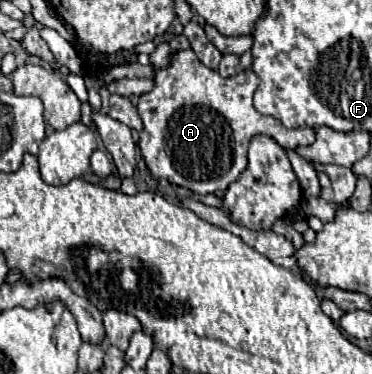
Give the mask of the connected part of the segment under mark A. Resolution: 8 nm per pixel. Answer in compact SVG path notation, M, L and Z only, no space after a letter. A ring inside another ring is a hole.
M190 48L176 52L170 68L156 72L154 88L148 94L142 94L136 104L136 110L144 124L144 128L140 130L138 146L150 174L156 180L168 180L170 184L184 186L196 194L212 194L218 190L224 192L228 184L234 182L248 164L246 150L250 136L268 134L286 150L296 146L308 146L314 142L314 128L286 128L280 120L260 114L252 104L256 88L258 76L252 70L244 70L232 78L222 78L218 72L206 68Z

